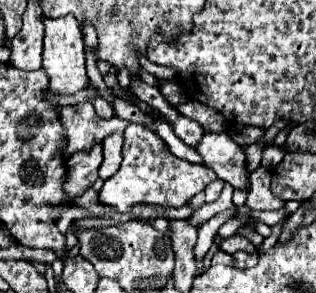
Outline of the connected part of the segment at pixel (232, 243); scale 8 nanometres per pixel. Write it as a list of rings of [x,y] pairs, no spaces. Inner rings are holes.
[[[215,234],[213,240],[215,240],[215,242],[219,244],[219,248],[221,248],[223,252],[227,252],[227,254],[235,254],[235,252],[239,252],[239,250],[255,252],[255,246],[253,246],[247,238],[239,236],[239,234],[233,234],[233,236],[229,236],[229,238],[219,238],[219,234]]]

